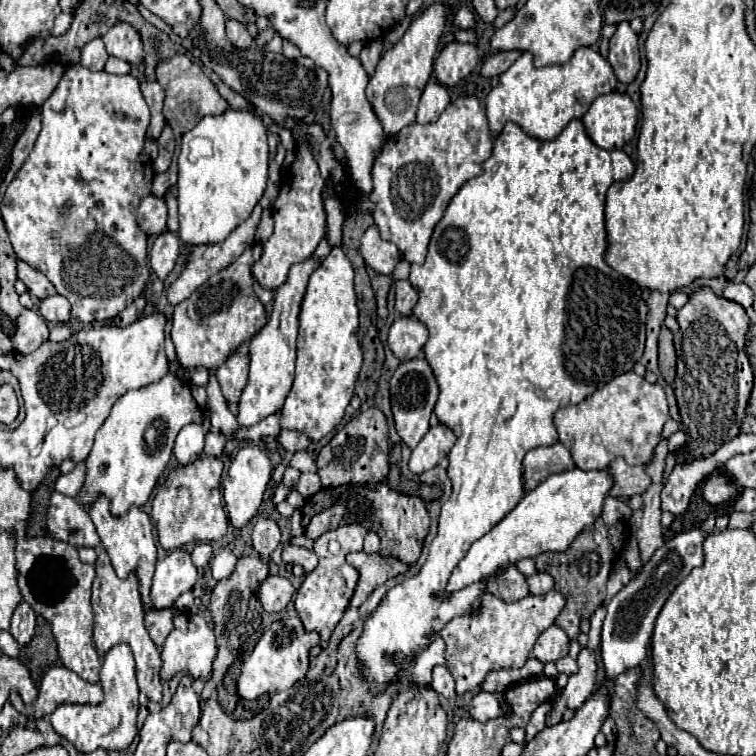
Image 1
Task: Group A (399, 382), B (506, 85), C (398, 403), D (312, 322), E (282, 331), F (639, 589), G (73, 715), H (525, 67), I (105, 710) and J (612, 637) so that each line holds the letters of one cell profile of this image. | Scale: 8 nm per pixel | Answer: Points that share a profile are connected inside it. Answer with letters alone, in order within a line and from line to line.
A C
B H
D
E
F J
G I

